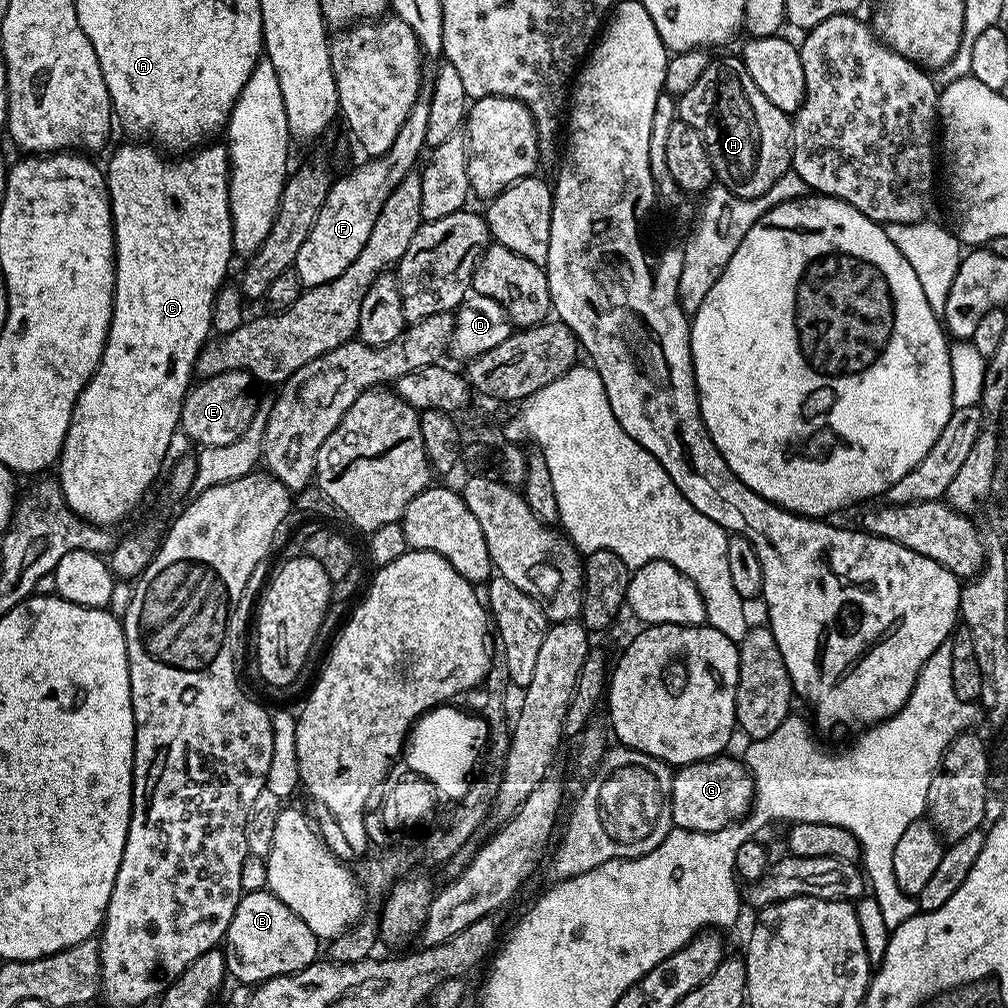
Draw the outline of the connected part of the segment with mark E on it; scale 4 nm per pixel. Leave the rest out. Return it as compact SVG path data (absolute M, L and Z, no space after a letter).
M223 372L211 376L209 380L200 380L184 397L180 411L180 428L200 446L226 446L234 438L242 438L242 432L250 426L258 392L252 389L254 377L248 372Z

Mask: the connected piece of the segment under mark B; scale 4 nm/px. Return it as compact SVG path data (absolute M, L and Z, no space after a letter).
M269 890L244 892L241 895L238 906L234 910L234 918L228 927L227 944L229 977L233 981L236 979L244 984L252 984L251 986L259 986L276 976L289 976L291 972L301 972L306 966L317 963L318 960L316 956L317 936L311 932L306 922L294 910L290 910L290 907L284 905Z

